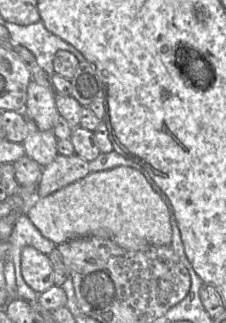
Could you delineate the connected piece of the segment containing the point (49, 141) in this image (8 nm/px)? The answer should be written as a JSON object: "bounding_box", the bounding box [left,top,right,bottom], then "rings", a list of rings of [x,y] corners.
{"bounding_box":[21,120,58,168],"rings":[[[27,120],[28,135],[21,143],[25,156],[36,161],[43,168],[58,155],[57,138],[52,130],[41,131],[32,120]]]}

